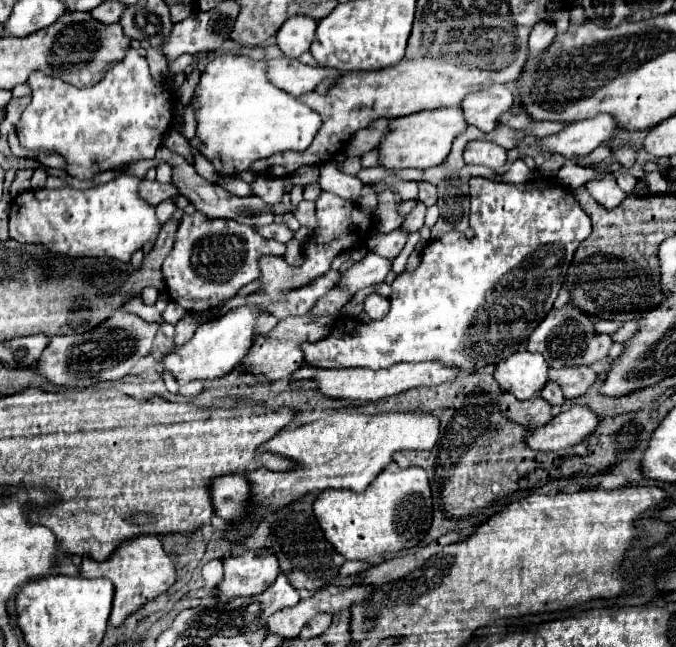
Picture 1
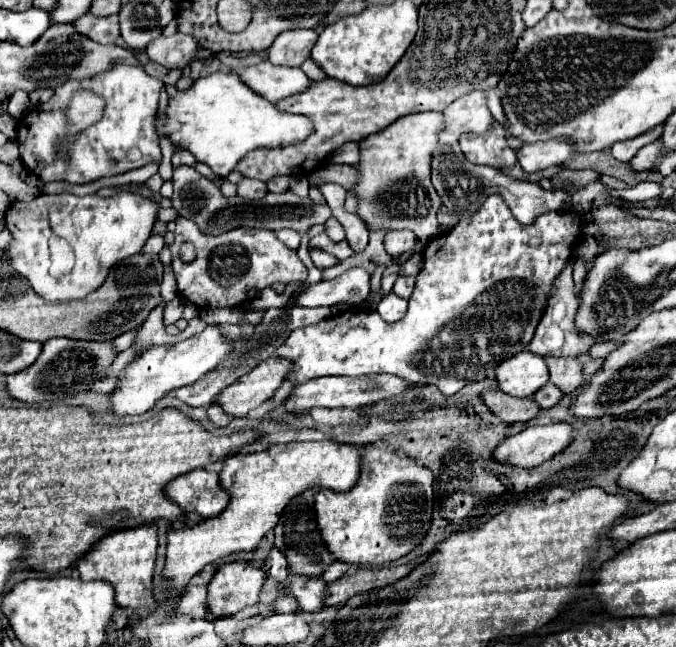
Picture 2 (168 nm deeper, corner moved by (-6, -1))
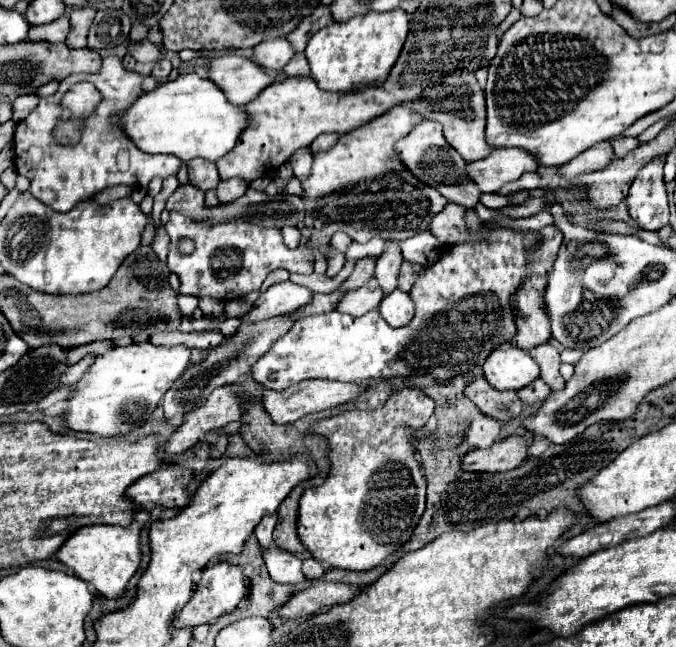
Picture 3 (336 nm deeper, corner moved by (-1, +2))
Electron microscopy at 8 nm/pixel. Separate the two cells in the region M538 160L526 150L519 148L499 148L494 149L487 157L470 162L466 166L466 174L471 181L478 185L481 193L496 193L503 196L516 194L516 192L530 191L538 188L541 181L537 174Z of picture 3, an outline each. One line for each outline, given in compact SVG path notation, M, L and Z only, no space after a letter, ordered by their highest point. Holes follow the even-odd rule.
M499 148L479 161L468 163L466 174L481 193L496 193L505 184L517 180L522 174L536 172L537 168L538 160L526 150Z
M537 171L522 174L517 180L502 186L498 193L510 197L510 195L516 194L516 192L530 191L534 188L538 188L540 181L541 178L539 174L537 174Z

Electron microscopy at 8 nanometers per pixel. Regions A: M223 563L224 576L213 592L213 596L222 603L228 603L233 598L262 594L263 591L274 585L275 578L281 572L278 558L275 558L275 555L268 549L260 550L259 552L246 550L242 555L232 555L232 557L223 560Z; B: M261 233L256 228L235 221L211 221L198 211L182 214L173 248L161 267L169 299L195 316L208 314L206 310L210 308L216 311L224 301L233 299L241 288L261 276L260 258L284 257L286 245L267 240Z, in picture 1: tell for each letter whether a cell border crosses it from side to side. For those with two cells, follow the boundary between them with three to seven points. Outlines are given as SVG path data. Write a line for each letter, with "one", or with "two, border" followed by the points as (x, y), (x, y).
A: one
B: one

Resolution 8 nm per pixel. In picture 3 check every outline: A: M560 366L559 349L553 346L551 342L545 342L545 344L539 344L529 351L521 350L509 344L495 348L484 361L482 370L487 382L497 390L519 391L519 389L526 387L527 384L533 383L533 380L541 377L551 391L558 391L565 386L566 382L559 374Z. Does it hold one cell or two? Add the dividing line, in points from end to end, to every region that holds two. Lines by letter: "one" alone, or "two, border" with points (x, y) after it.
A: two, border (529, 351), (528, 353), (538, 365), (540, 376)

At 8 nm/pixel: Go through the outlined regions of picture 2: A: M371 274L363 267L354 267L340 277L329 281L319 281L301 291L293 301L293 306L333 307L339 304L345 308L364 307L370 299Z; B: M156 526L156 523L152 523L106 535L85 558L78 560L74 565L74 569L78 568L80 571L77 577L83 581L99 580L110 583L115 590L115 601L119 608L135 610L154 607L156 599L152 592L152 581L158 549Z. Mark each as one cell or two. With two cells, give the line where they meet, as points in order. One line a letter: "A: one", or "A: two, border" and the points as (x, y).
A: one
B: one

